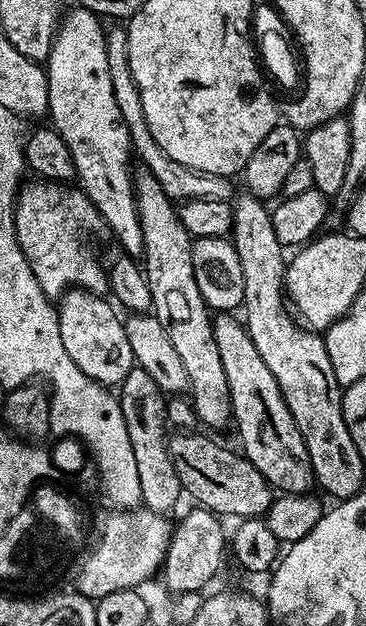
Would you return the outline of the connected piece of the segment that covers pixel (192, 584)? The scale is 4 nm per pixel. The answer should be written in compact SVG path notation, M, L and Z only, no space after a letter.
M198 505L180 523L174 524L171 540L167 546L167 556L163 559L161 576L167 582L171 593L180 595L186 591L203 591L211 583L211 578L223 563L223 549L229 545L228 536L223 535L224 520L214 512Z

